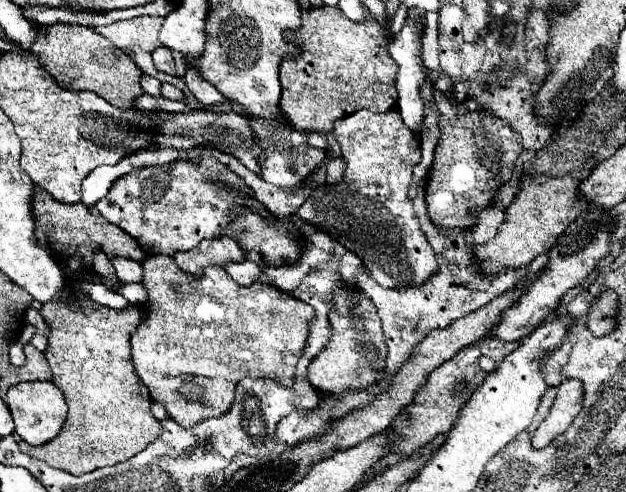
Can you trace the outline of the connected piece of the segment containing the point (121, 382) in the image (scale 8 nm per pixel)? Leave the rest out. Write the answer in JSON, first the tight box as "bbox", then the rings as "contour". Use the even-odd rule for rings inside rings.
{"bbox":[19,282,163,476],"contour":[[[73,282],[67,284],[67,288],[63,290],[65,294],[61,292],[59,296],[54,296],[51,302],[43,304],[41,308],[41,316],[49,324],[49,336],[47,336],[49,348],[45,356],[53,370],[53,382],[63,390],[65,400],[69,404],[65,426],[61,428],[59,436],[47,444],[31,446],[21,440],[19,448],[25,454],[37,460],[43,460],[53,468],[67,470],[73,476],[81,476],[91,470],[97,470],[103,466],[115,466],[119,462],[129,460],[131,456],[147,448],[147,444],[151,444],[163,432],[163,428],[161,428],[161,422],[151,412],[149,390],[139,380],[131,360],[131,336],[141,320],[137,306],[135,308],[131,306],[123,312],[97,306],[91,300],[87,300],[87,296],[83,296],[79,289],[75,289],[75,286],[77,284]]]}

